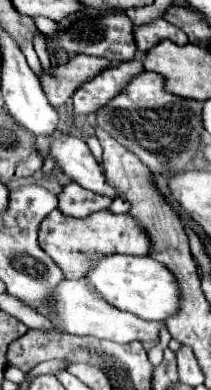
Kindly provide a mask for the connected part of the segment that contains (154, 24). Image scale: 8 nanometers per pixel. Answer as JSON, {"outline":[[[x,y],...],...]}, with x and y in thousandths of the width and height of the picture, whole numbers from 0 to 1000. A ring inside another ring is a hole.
{"outline":[[[730,49],[682,64],[635,64],[635,105],[664,131],[701,131],[701,121],[749,110],[758,100],[806,100],[834,115],[891,110],[882,85],[777,49]]]}

